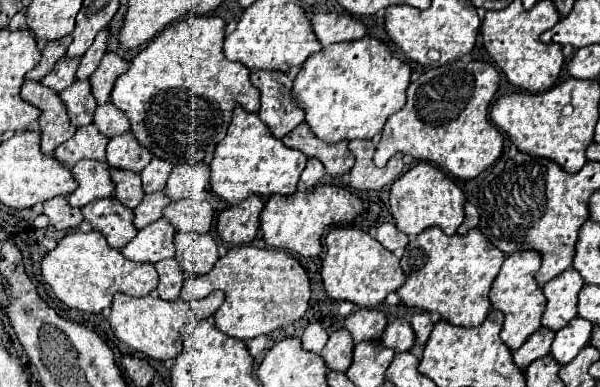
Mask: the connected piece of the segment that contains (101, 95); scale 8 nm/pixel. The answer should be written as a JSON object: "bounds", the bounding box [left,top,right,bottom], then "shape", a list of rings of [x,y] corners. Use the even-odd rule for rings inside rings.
{"bounds":[88,54,128,104],"shape":[[[106,54],[100,62],[100,66],[90,74],[88,82],[92,86],[92,96],[96,98],[98,104],[106,104],[110,100],[112,86],[116,78],[128,70],[128,62],[116,54]]]}

